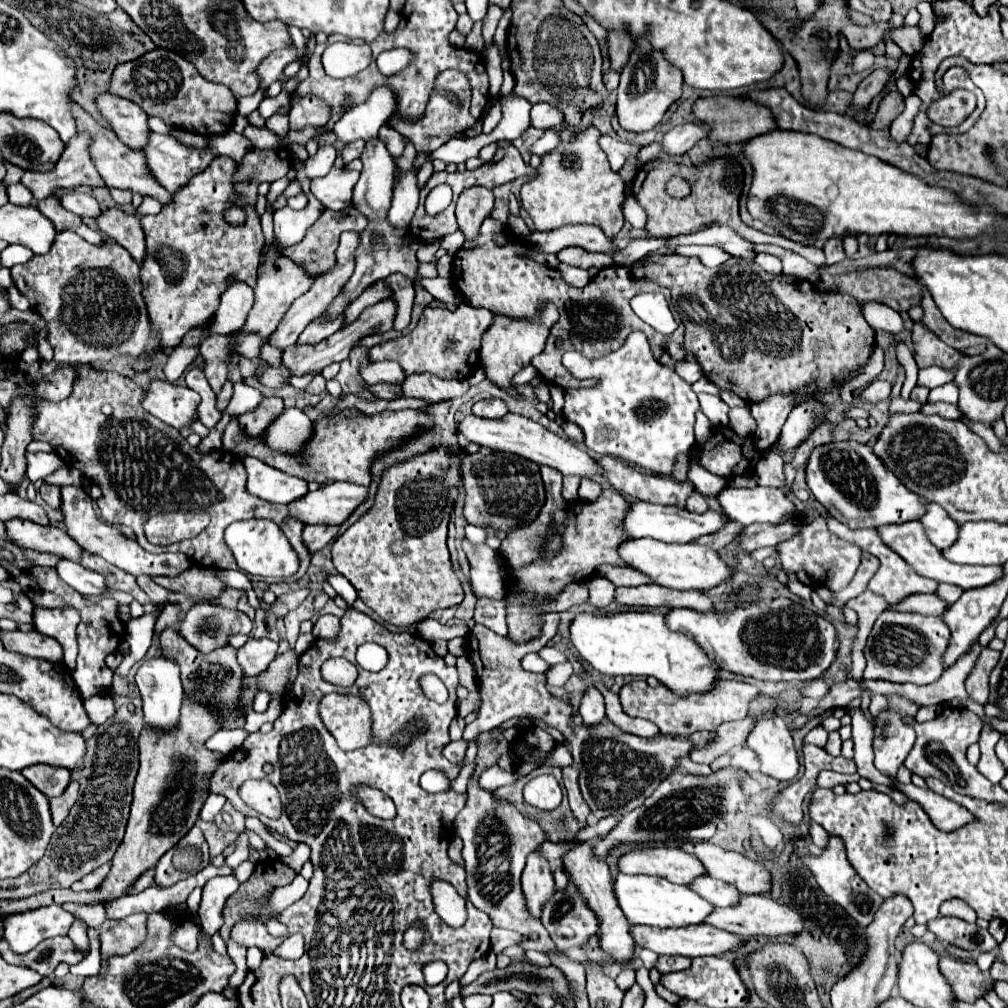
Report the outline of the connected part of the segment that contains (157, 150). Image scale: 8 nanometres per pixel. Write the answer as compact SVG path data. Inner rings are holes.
M150 133L142 149L150 177L166 191L174 193L188 183L190 177L200 173L216 157L214 151L198 151L184 147L170 135Z

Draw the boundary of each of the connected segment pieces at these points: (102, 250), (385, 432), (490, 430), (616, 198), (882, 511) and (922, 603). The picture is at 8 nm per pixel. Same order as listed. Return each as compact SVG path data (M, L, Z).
M62 231L46 255L34 255L28 263L16 265L10 271L14 285L30 301L32 311L46 321L46 341L54 349L54 361L104 363L116 357L142 357L144 353L156 353L160 349L160 335L152 329L142 295L144 285L140 281L140 265L132 261L124 247L116 243L92 245L72 231Z
M404 409L404 411L382 411L372 417L344 417L338 419L318 419L314 423L314 437L306 445L302 459L292 457L292 455L282 455L282 453L272 453L266 445L262 445L260 437L246 437L244 431L238 427L238 421L232 419L222 435L222 449L236 453L236 455L254 455L260 457L260 461L288 473L296 475L304 481L350 481L356 485L370 485L370 463L378 453L384 453L404 437L412 435L418 427L430 427L430 419L414 409Z
M506 413L502 419L482 419L476 415L468 415L458 423L458 433L480 447L528 457L530 461L534 461L538 465L550 465L564 475L578 475L578 477L600 475L600 467L596 465L596 461L590 455L586 455L584 451L580 451L574 443L546 431L540 423L536 423L528 417L516 415L516 413Z
M588 127L586 131L578 133L574 141L562 143L556 151L542 157L538 177L522 185L522 191L520 191L522 207L528 211L538 231L552 231L564 225L590 223L590 225L598 225L612 239L622 229L624 217L620 213L620 201L624 201L624 183L620 175L610 169L608 159L598 145L598 137L600 137L600 131L596 127Z
M836 441L814 447L806 465L806 483L826 511L852 529L876 529L888 523L912 521L924 513L926 501L908 491L870 447L856 441Z
M908 595L906 599L888 605L888 609L894 611L914 611L914 613L922 613L922 615L940 615L946 609L946 603L940 601L936 595Z

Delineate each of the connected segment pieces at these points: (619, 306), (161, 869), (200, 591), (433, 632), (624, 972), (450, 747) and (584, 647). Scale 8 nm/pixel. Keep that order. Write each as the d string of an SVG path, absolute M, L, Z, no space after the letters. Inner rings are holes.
M486 217L482 227L480 227L480 241L476 245L464 243L464 247L458 251L458 256L454 255L454 271L452 271L452 281L454 287L458 289L463 303L468 303L470 307L484 307L488 311L494 311L494 315L504 315L510 319L536 319L540 313L542 303L552 303L560 311L560 319L556 325L550 329L546 349L542 355L536 355L532 359L532 365L538 369L538 373L548 381L556 383L562 387L592 387L596 385L594 379L576 379L570 375L570 371L562 365L562 355L566 351L578 351L588 359L600 359L620 347L620 341L632 331L640 329L646 333L650 347L654 351L654 357L668 365L674 367L676 361L684 357L682 351L682 335L684 327L680 325L672 335L662 335L650 325L646 325L630 307L630 299L638 293L644 291L662 291L668 295L666 289L662 289L656 283L650 281L632 281L632 273L628 269L620 269L620 265L610 265L606 269L600 269L600 273L582 289L576 289L568 285L566 281L560 279L558 271L542 265L530 257L522 257L524 251L528 251L530 245L518 243L516 239L512 241L512 233L506 223ZM502 235L506 239L506 245L498 245L496 237ZM562 337L564 345L558 349L554 347L554 339Z
M194 825L180 843L176 843L156 865L154 881L160 889L172 887L174 883L186 879L190 873L198 873L210 863L208 845L202 831Z
M194 567L176 577L156 577L158 585L190 595L194 601L210 601L224 589L224 583L214 575L214 569Z
M422 619L418 623L414 623L416 627L416 633L427 641L436 641L436 639L452 639L452 637L458 637L458 635L468 635L468 627L466 625L442 625L440 621L436 619Z
M635 953L630 963L625 963L621 966L621 971L615 979L617 986L624 992L636 982L635 963L638 958L638 954Z
M460 739L460 741L450 741L450 743L442 749L442 753L444 753L444 757L446 757L450 763L458 763L458 761L462 761L462 757L464 757L464 753L466 753L466 747L468 747L468 743L466 743L464 739Z
M624 611L624 613L606 613L606 615L594 615L594 613L578 613L574 623L570 623L570 635L572 645L578 649L580 657L586 659L596 671L604 675L636 675L636 677L656 677L660 683L674 689L674 693L680 693L682 697L688 693L704 693L712 687L712 681L716 679L716 665L708 661L706 653L688 637L682 633L674 633L664 625L662 613L652 611Z

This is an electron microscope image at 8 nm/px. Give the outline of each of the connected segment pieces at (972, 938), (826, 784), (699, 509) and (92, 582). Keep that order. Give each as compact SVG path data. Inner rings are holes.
M936 917L928 921L928 929L944 943L956 945L972 953L988 953L998 947L988 929L976 927L976 923L962 921L958 917Z
M820 771L816 786L817 788L832 789L834 785L848 785L852 781L858 781L860 775L844 775L836 771Z
M692 493L692 497L688 499L688 511L692 511L692 513L704 513L706 509L708 509L708 503L706 503L706 499L700 495L700 493Z
M60 559L54 565L54 569L64 583L74 587L82 595L96 595L96 593L102 593L106 589L106 583L104 583L102 575L98 575L90 569L84 569L82 565L76 565L68 559Z

